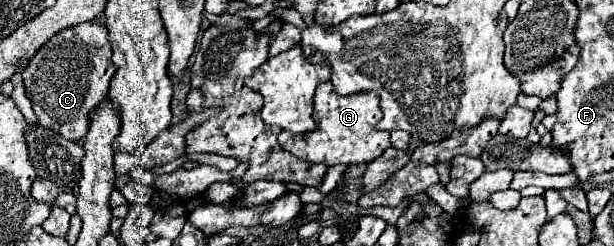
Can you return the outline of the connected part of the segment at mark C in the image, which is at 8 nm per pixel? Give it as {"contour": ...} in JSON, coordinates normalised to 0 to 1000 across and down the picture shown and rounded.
{"contour":[[[142,85],[90,134],[44,256],[37,329],[44,394],[67,508],[99,541],[112,573],[132,573],[142,533],[142,459],[168,411],[178,378],[178,329],[187,297],[181,248],[181,183],[174,167],[174,110]]]}

